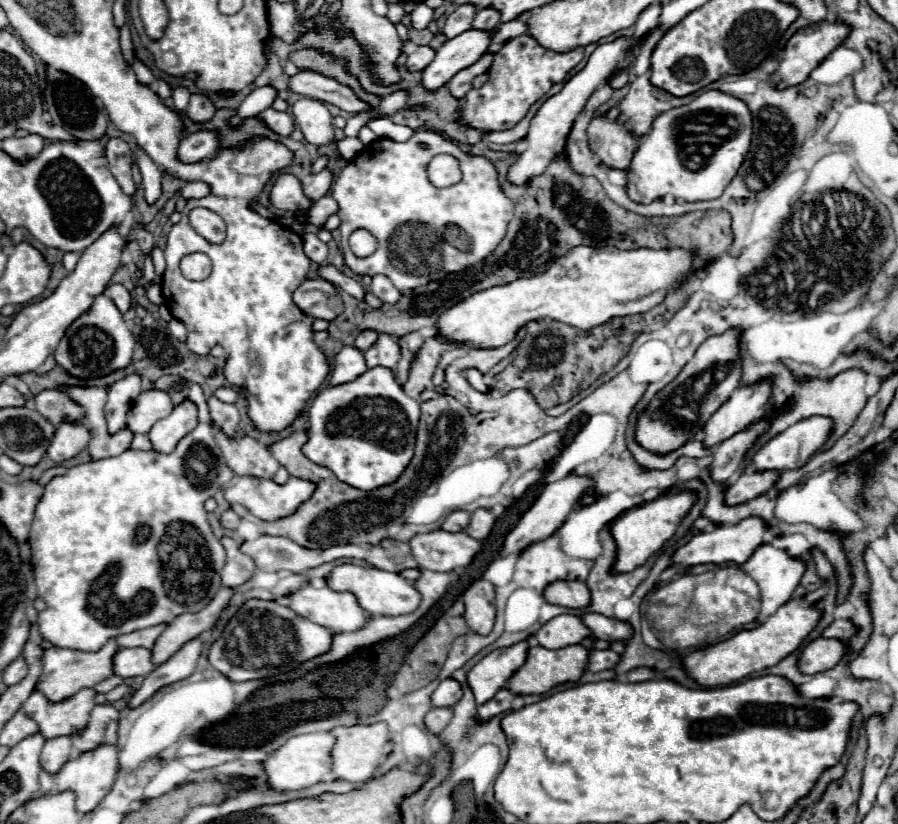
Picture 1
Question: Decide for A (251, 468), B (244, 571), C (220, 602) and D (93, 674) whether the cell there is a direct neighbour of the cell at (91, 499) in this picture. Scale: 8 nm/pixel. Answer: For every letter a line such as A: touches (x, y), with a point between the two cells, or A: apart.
A: touches (222, 453)
B: touches (226, 558)
C: touches (196, 611)
D: touches (80, 649)

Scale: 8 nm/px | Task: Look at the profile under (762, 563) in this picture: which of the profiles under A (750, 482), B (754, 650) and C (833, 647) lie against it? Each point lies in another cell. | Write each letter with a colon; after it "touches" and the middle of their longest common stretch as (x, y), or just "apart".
A: apart
B: touches (774, 611)
C: apart

